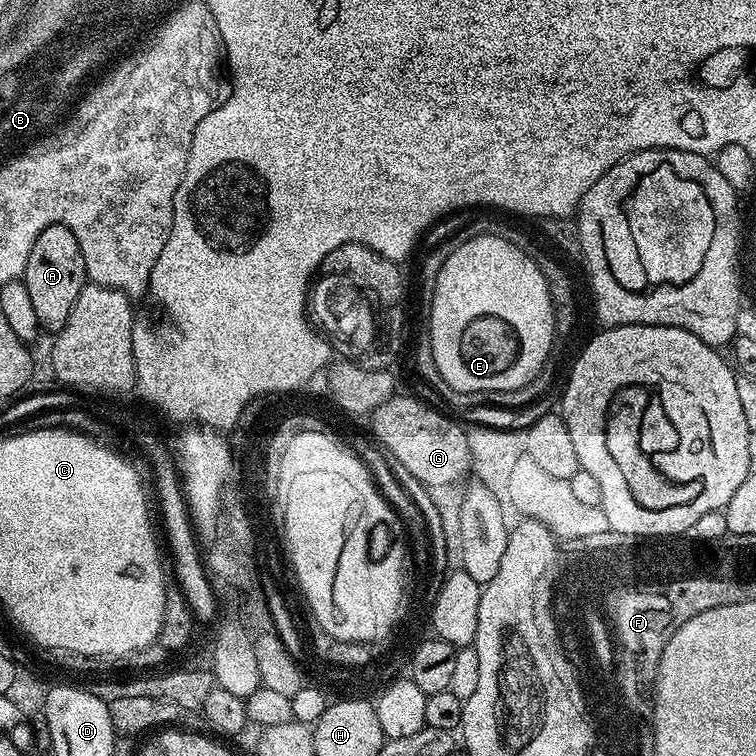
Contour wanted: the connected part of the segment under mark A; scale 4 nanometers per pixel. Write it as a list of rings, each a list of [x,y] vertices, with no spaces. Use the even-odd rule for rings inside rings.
[[[61,224],[46,226],[46,230],[38,234],[30,250],[22,279],[26,290],[30,290],[30,298],[34,311],[38,314],[41,329],[59,330],[66,327],[70,310],[74,310],[74,302],[78,302],[78,294],[88,280],[86,262],[82,258],[78,238],[74,238],[74,234],[70,234],[70,230],[66,230],[66,226]]]

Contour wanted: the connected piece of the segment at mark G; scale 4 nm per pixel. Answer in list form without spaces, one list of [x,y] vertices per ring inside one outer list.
[[[393,394],[386,402],[382,402],[382,406],[372,411],[370,431],[376,435],[377,442],[389,452],[387,455],[391,459],[402,462],[402,466],[406,466],[414,478],[420,476],[420,482],[429,480],[432,483],[444,483],[456,479],[465,467],[465,444],[460,432],[453,424],[444,423],[443,411],[435,412],[412,396],[400,395]]]

